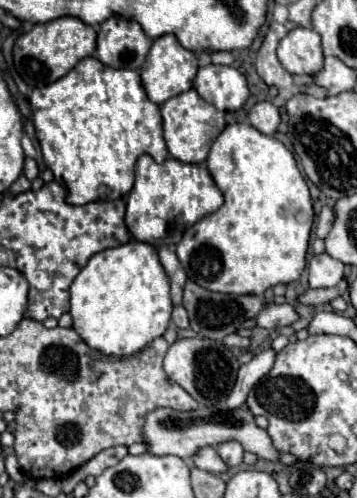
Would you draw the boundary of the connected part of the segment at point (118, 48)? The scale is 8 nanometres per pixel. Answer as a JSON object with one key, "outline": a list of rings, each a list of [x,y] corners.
{"outline":[[[110,17],[100,25],[96,59],[100,59],[106,67],[112,67],[112,69],[140,69],[150,51],[150,45],[152,45],[152,39],[144,35],[142,27],[136,21]]]}

